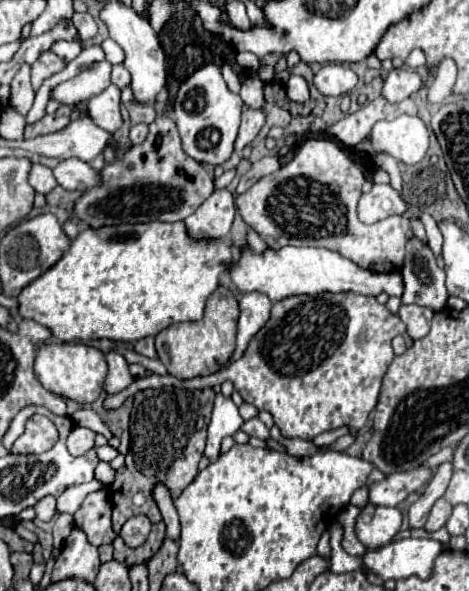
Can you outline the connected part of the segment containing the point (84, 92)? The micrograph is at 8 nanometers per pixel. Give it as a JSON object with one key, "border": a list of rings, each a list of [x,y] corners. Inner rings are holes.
{"border":[[[108,60],[96,62],[90,68],[82,70],[78,76],[62,82],[58,88],[54,88],[52,98],[58,100],[60,104],[76,104],[76,102],[86,102],[90,96],[96,96],[104,88],[110,86],[110,70],[112,64]]]}

